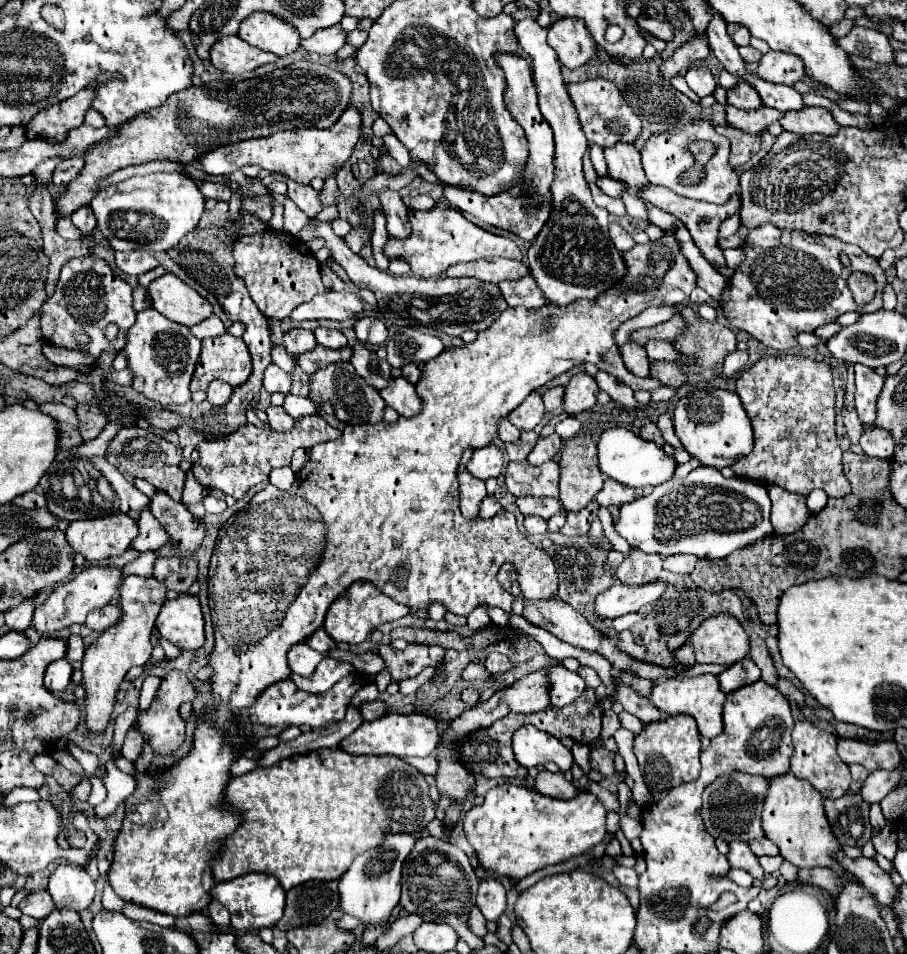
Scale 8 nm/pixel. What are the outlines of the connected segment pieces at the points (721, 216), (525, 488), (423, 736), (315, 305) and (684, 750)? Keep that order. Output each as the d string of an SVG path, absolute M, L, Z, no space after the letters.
M648 185L648 187L642 187L642 189L640 189L638 197L640 197L642 201L646 201L646 203L650 203L650 205L654 205L654 207L658 207L658 209L670 213L670 215L674 215L676 219L680 219L680 221L686 225L686 229L690 231L690 235L692 235L696 247L700 249L700 253L704 255L704 259L708 259L708 263L712 263L712 267L724 267L724 265L726 265L724 253L722 253L722 251L718 249L718 245L716 245L716 241L718 241L718 227L720 227L720 223L722 223L726 217L738 213L738 209L740 209L740 199L738 199L738 195L734 195L726 205L714 205L714 203L704 203L704 201L686 199L686 197L676 195L674 191L670 191L670 189L666 189L666 187L660 187L660 185Z
M510 461L506 467L506 485L512 495L532 495L532 497L556 497L560 467L556 461L542 463L538 467L528 461Z
M388 713L382 719L362 723L352 735L340 741L340 749L350 755L396 755L396 757L426 757L430 755L440 739L438 721L422 713Z
M326 291L316 295L312 301L302 303L288 317L290 321L304 319L330 319L330 321L346 321L356 319L364 311L364 301L358 299L350 291Z
M668 715L662 721L644 725L644 729L634 735L634 755L638 757L640 771L646 777L654 799L666 795L666 789L658 791L656 787L660 781L668 781L670 787L696 781L700 775L700 733L696 721L690 715Z

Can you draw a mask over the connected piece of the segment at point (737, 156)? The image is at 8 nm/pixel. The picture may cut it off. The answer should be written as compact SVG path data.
M716 127L718 133L726 135L732 141L732 155L730 155L730 163L734 167L744 165L752 155L758 153L760 149L760 135L762 133L748 133L748 131L740 131L734 127Z

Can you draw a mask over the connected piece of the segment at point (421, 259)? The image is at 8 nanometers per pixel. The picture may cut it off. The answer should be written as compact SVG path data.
M436 203L428 211L410 211L410 223L412 223L412 235L402 241L390 239L384 251L388 259L394 257L406 259L412 265L412 273L416 277L442 277L444 271L454 263L488 259L488 257L508 257L522 261L522 253L512 239L498 237L480 229L478 225L466 221L466 217L458 209L446 203Z

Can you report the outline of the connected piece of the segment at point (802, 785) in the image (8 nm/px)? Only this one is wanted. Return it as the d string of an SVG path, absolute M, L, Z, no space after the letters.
M792 773L776 775L770 779L768 791L764 795L764 807L762 807L762 829L770 841L774 841L780 847L780 855L790 861L796 867L830 867L836 873L844 873L844 869L834 861L834 855L840 853L840 845L836 837L832 835L828 827L828 819L824 815L824 799L818 795L808 781L796 779Z

